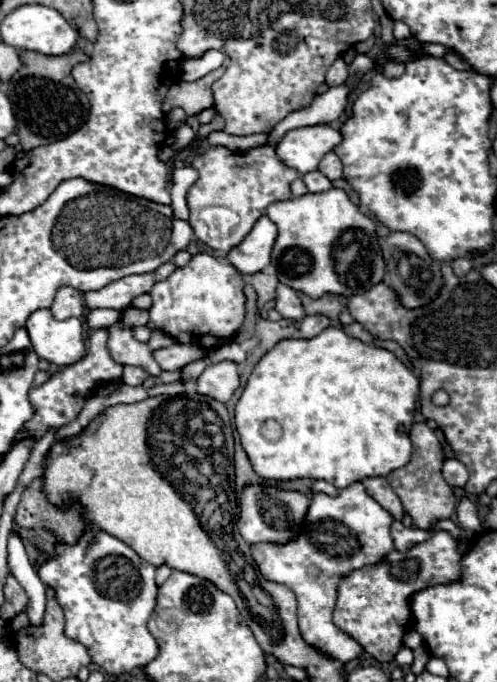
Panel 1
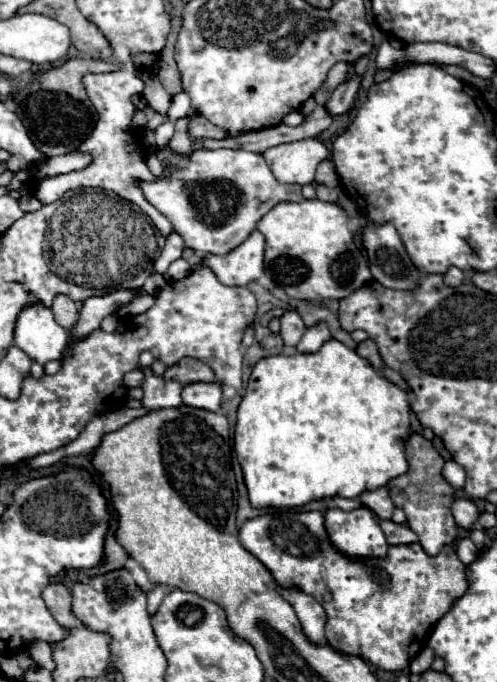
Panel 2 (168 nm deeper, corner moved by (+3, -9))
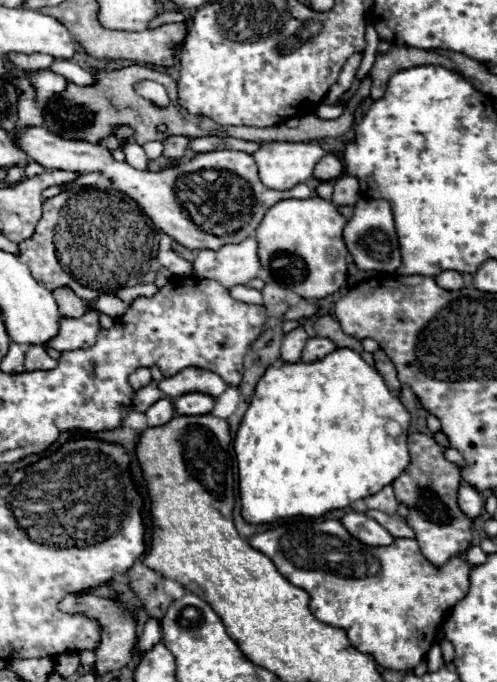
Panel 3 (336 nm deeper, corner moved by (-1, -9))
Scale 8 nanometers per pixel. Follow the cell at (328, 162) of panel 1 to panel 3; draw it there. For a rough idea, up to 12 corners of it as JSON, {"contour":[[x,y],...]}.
{"contour":[[336,154],[316,162],[314,178],[334,182],[344,174],[344,164]]}

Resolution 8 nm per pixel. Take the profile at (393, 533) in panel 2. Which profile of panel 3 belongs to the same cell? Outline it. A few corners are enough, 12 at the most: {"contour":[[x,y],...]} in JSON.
{"contour":[[368,512],[394,538],[414,538],[412,528],[398,516]]}

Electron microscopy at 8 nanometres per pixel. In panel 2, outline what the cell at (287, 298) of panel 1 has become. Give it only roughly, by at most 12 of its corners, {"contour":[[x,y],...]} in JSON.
{"contour":[[296,310],[280,316],[284,344],[296,346],[306,326]]}

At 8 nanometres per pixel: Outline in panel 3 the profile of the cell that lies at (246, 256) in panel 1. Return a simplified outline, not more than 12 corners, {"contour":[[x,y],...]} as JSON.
{"contour":[[254,238],[200,250],[194,276],[224,288],[267,281]]}

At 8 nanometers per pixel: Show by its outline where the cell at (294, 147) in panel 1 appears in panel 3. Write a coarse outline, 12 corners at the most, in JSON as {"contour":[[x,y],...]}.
{"contour":[[264,142],[252,158],[260,180],[288,190],[312,178],[316,142]]}

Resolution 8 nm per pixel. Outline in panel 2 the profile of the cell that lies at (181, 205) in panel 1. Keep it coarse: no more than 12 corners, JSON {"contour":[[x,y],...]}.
{"contour":[[176,230],[168,234],[166,246],[154,262],[154,272],[164,274],[170,262],[186,248]]}

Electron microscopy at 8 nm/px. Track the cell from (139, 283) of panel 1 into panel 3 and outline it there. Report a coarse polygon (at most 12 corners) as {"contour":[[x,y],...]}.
{"contour":[[98,312],[60,318],[44,344],[58,352],[88,348],[100,330]]}

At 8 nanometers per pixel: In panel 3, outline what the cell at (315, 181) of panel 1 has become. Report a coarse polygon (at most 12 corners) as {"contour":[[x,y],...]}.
{"contour":[[354,176],[334,180],[334,206],[354,206],[360,186]]}

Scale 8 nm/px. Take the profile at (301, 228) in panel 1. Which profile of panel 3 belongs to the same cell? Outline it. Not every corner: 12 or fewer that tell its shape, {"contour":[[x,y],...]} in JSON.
{"contour":[[280,200],[256,228],[264,270],[302,298],[346,288],[346,218]]}

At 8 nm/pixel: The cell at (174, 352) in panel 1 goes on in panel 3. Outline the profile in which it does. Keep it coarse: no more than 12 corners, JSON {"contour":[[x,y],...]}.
{"contour":[[186,368],[158,386],[170,396],[200,392],[218,398],[224,380],[202,368]]}

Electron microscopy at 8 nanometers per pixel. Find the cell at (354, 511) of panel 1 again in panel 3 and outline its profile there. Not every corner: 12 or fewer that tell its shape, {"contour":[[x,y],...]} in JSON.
{"contour":[[348,512],[342,524],[368,546],[394,542],[386,528],[362,512]]}

